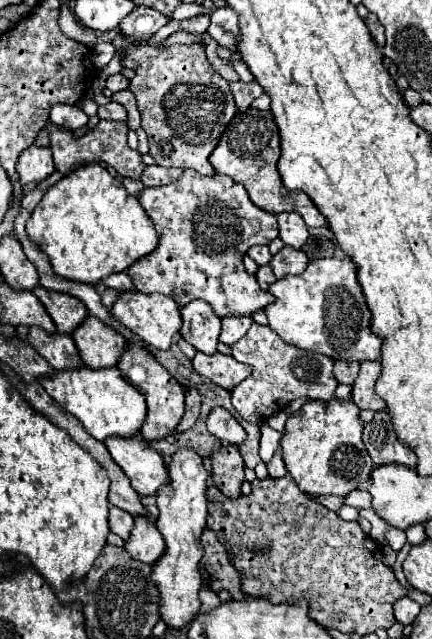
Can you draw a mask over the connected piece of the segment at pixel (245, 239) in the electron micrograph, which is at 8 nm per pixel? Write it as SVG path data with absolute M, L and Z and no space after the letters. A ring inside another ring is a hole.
M187 169L183 171L183 177L179 181L165 187L143 189L137 199L147 211L147 215L153 219L157 231L161 233L159 247L127 269L127 275L131 275L131 281L137 291L169 295L177 301L179 307L185 307L193 299L203 299L213 307L213 313L221 319L231 315L251 317L255 311L261 311L275 301L275 297L269 291L263 291L255 277L245 271L243 257L249 247L267 245L279 235L277 217L255 207L243 185L235 183L227 175L215 173L211 177L205 177Z

